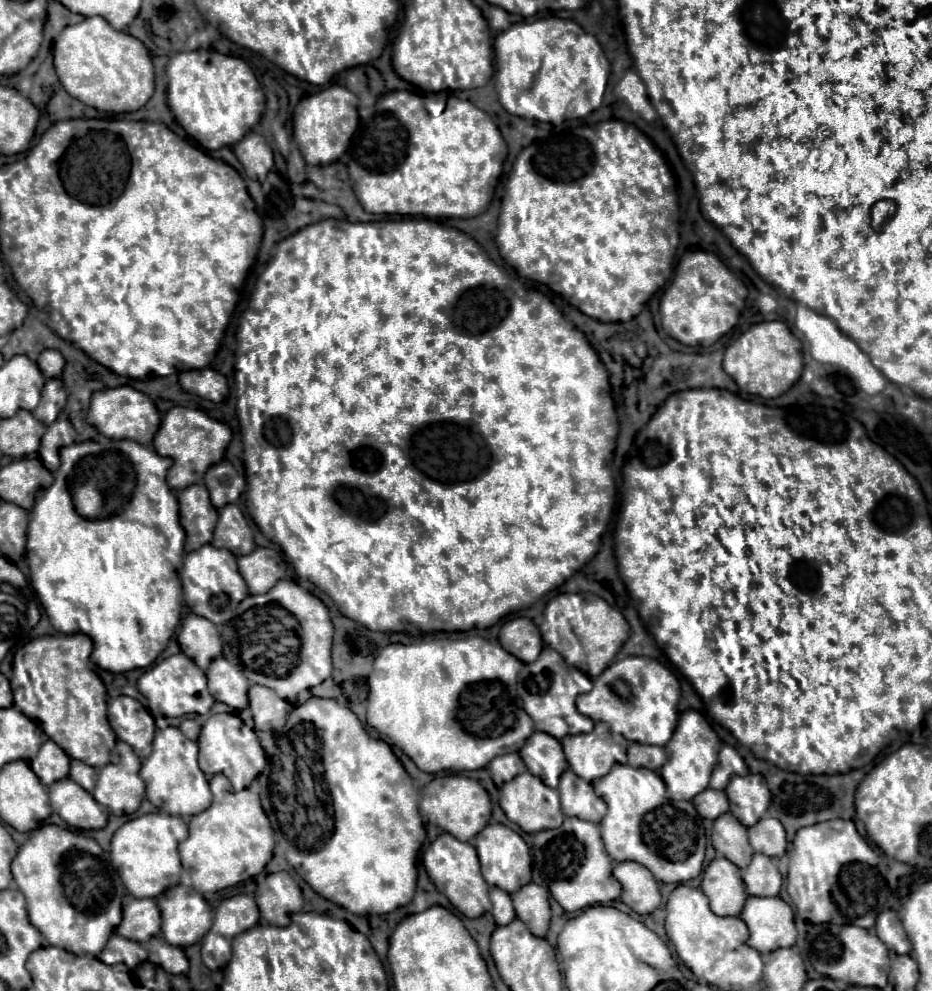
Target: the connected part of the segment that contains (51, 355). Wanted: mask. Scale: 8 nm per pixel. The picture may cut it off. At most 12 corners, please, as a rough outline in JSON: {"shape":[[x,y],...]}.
{"shape":[[47,349],[37,365],[45,379],[61,377],[65,359],[59,351]]}

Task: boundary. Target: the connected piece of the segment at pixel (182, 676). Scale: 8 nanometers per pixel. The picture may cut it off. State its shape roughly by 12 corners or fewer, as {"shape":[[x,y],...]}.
{"shape":[[183,653],[137,681],[165,717],[205,715],[215,703],[205,671]]}

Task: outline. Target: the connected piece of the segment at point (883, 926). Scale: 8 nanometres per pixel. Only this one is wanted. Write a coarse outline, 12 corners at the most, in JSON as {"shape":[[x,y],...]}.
{"shape":[[893,909],[877,915],[877,937],[895,953],[911,951],[899,915]]}

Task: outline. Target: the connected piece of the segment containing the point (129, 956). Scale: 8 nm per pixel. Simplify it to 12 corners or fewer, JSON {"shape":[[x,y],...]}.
{"shape":[[113,933],[99,959],[129,969],[147,961],[139,943]]}

